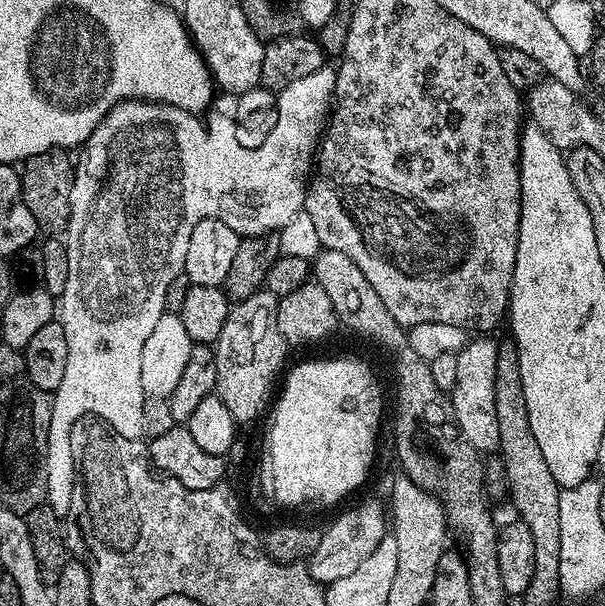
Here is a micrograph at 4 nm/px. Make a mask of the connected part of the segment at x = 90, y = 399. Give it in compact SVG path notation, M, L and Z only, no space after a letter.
M321 66L303 78L289 82L282 92L278 93L275 105L275 125L272 132L261 146L255 149L246 149L241 146L237 135L236 122L230 115L211 116L207 120L207 128L199 121L200 117L193 112L186 112L172 104L160 104L154 100L123 100L114 104L105 114L105 118L93 130L93 134L78 149L77 159L74 161L75 177L71 191L71 216L67 219L65 229L65 243L69 254L69 282L65 282L65 290L61 297L61 307L57 316L65 330L65 338L69 342L69 362L65 366L65 378L61 378L61 386L53 393L53 410L49 422L49 438L47 439L47 499L56 512L63 514L71 504L71 495L77 492L77 477L73 466L73 450L69 446L69 434L73 430L73 422L85 415L101 417L109 422L125 438L140 439L143 436L141 410L143 409L144 395L141 390L141 350L145 346L153 326L157 326L157 318L161 318L165 311L165 294L167 287L179 276L183 275L185 254L189 250L189 234L193 234L193 226L197 222L217 218L225 222L235 232L248 236L264 236L267 232L278 233L279 229L293 218L293 214L304 211L307 199L307 185L313 171L313 157L317 152L317 145L325 131L329 113L333 107L335 94L335 68Z

